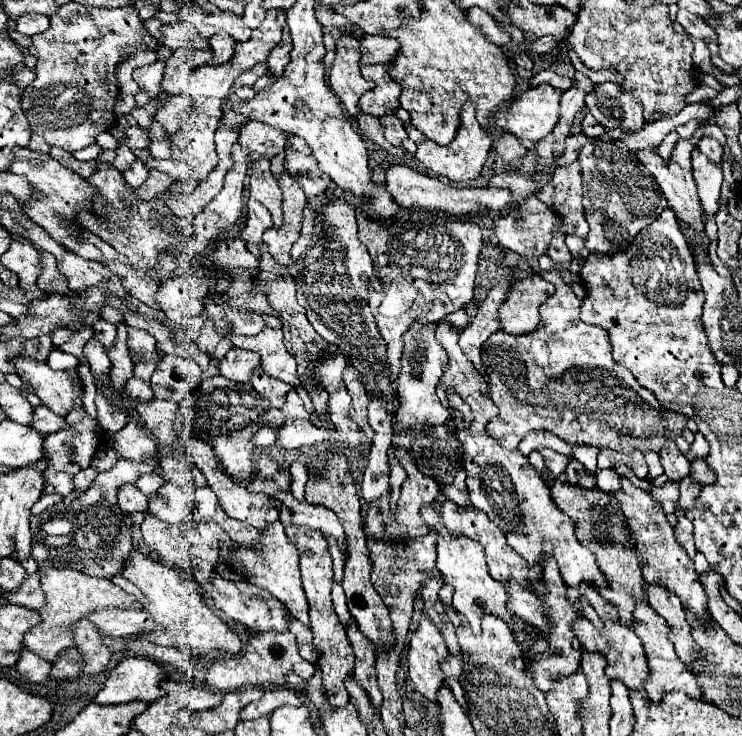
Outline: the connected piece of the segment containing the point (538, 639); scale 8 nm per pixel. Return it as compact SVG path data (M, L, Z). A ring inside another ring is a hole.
M434 503L432 505L426 505L420 513L424 517L424 521L440 533L438 537L438 561L436 561L436 567L440 569L442 577L446 583L450 583L454 587L454 595L452 595L452 607L464 615L472 627L472 631L480 631L480 619L484 615L496 615L500 617L502 621L508 623L514 639L518 643L524 643L530 639L530 651L534 651L530 655L530 659L534 661L538 653L544 653L548 649L548 641L540 635L540 633L528 633L528 629L534 629L530 623L522 621L522 617L516 617L510 609L508 609L508 591L502 583L498 583L496 579L492 579L488 575L488 567L486 567L486 557L484 557L484 549L482 545L478 545L476 541L470 541L470 539L456 539L448 533L448 529L442 525L442 517L434 511ZM514 623L518 623L520 627L512 627Z

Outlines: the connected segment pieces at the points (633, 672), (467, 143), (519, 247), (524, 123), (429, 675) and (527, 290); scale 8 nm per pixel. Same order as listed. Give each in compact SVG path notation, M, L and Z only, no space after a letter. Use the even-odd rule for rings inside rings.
M580 585L578 589L568 589L568 599L570 599L570 603L576 607L576 611L578 611L578 621L576 621L576 625L574 625L574 633L578 635L582 647L586 647L586 651L598 651L598 653L606 655L606 657L608 657L606 677L608 677L608 679L618 679L618 681L622 681L630 691L638 691L638 693L646 699L646 703L650 703L650 697L646 695L646 689L644 689L644 683L646 683L646 679L648 679L648 675L650 675L650 667L648 667L648 663L646 663L646 653L644 653L644 649L642 649L642 641L638 639L638 635L636 635L632 629L620 625L616 607L610 605L610 603L608 603L606 599L602 599L600 595L596 595L596 591L590 589L590 587L586 587L586 585ZM580 595L586 595L586 597L588 597L588 601L592 603L592 607L594 607L596 613L600 615L600 619L604 621L604 633L602 633L602 635L600 635L600 633L596 631L596 627L582 615L580 605L578 605L578 597L580 597Z
M464 105L462 109L462 125L458 129L458 135L456 139L448 145L448 147L440 147L432 141L422 141L418 143L418 151L416 151L416 159L428 169L432 171L434 175L438 177L444 177L448 181L470 181L470 179L476 179L480 173L482 173L482 167L484 167L484 161L486 161L486 155L490 151L490 145L492 145L492 137L480 129L478 121L476 121L476 111L474 111L474 105Z
M532 195L532 197L524 199L522 203L518 203L512 213L508 213L506 217L500 217L496 221L494 231L496 231L496 237L498 237L502 247L506 247L506 249L510 249L510 251L514 251L518 255L526 255L526 257L538 259L538 257L546 255L548 245L552 241L552 233L558 227L560 227L560 223L558 223L554 211L550 207L546 207L536 195ZM516 217L520 217L520 221L516 221Z
M542 83L518 95L510 107L494 115L498 127L514 133L518 139L536 143L544 139L558 123L562 89Z
M428 617L420 619L420 627L410 639L408 675L416 689L432 703L438 703L438 689L444 685L440 661L446 659L446 655L448 647L438 629Z
M532 275L528 279L518 279L510 285L506 299L498 307L498 321L502 331L520 335L536 329L538 325L538 305L554 293L554 285L542 279L542 275Z

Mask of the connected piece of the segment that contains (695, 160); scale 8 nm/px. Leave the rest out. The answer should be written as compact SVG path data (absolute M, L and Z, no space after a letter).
M692 151L692 171L694 171L694 181L698 185L698 197L704 207L704 215L710 219L718 211L722 169L710 163L706 155L702 155L700 151Z

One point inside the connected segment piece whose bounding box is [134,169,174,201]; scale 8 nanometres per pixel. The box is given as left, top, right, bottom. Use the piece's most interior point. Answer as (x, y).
(156, 183)

